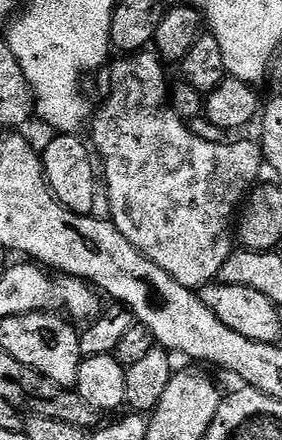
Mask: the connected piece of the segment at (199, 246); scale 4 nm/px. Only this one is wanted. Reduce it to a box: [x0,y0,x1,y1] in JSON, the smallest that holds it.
[91,52,263,292]

